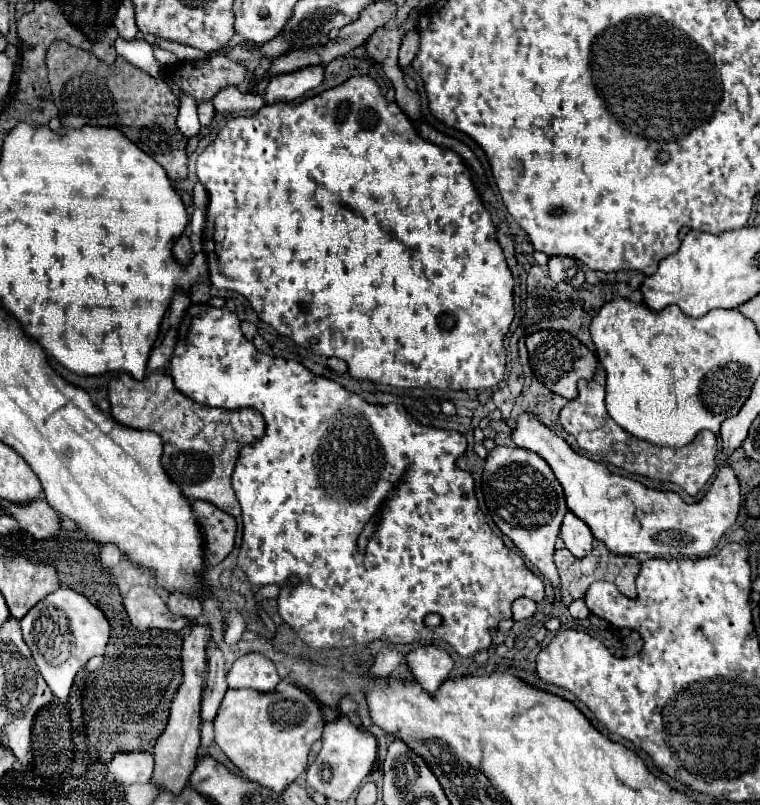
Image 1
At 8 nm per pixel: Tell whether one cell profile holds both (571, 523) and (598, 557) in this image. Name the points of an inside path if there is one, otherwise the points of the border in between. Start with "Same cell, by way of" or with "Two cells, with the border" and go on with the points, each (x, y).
Two cells, with the border (566, 548), (572, 552), (572, 555), (582, 558), (588, 555), (588, 553), (593, 549), (593, 542), (595, 540)

